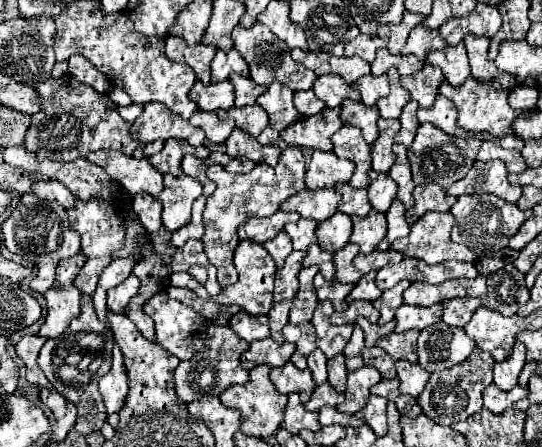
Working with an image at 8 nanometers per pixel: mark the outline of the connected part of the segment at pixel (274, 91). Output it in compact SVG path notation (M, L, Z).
M282 83L270 85L268 91L258 97L256 103L260 107L264 107L264 111L270 117L268 127L258 137L258 143L262 143L262 145L276 143L284 129L292 127L296 121L302 119L300 113L292 105L292 89L286 89L286 85L282 85Z

